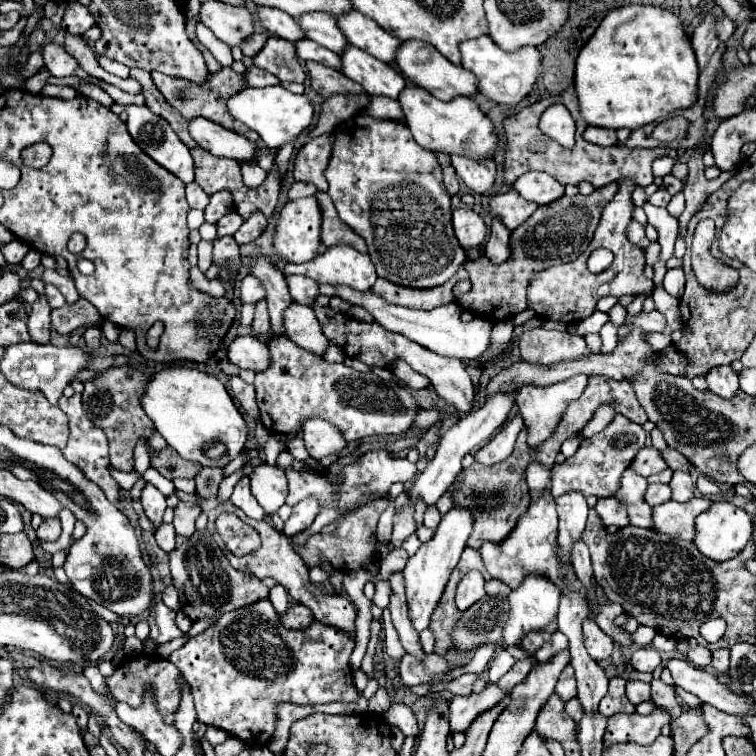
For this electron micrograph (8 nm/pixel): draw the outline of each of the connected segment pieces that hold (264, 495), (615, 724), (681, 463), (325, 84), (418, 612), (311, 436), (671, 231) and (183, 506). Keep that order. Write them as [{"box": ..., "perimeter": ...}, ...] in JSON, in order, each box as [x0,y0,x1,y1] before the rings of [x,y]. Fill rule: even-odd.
[{"box":[250,465,288,515],"perimeter":[[[260,465],[250,475],[252,493],[258,503],[264,507],[266,515],[272,515],[284,505],[288,495],[288,479],[286,473],[276,465]]]},{"box":[604,707,674,745],"perimeter":[[[654,707],[648,715],[638,713],[616,713],[608,719],[608,731],[604,735],[604,745],[614,741],[636,741],[650,745],[664,725],[670,725],[674,717],[660,707]]]},{"box":[660,447,692,471],"perimeter":[[[668,447],[666,451],[662,451],[660,455],[664,457],[664,461],[668,461],[668,465],[672,467],[672,471],[676,471],[676,469],[682,469],[682,471],[686,469],[686,471],[690,471],[690,467],[692,467],[692,465],[688,463],[688,459],[684,459],[678,451],[674,451],[674,449],[670,449],[670,447]]]},{"box":[306,61,364,99],"perimeter":[[[306,61],[306,71],[310,77],[310,87],[324,99],[332,93],[364,93],[364,89],[356,81],[348,79],[332,67],[324,67],[316,61]]]},{"box":[402,507,474,631],"perimeter":[[[452,507],[440,521],[434,531],[434,537],[428,543],[422,543],[414,557],[408,559],[402,575],[406,579],[406,597],[408,597],[408,613],[416,627],[422,631],[430,623],[430,615],[448,583],[452,569],[458,565],[460,555],[466,547],[466,541],[474,529],[474,511],[470,507]]]},{"box":[302,419,346,459],"perimeter":[[[312,419],[304,423],[302,435],[306,449],[314,459],[324,459],[328,455],[340,453],[346,447],[344,439],[340,439],[340,431],[336,431],[336,427],[330,427],[330,423],[324,419]]]},{"box":[642,203,678,263],"perimeter":[[[644,203],[642,209],[648,215],[648,223],[652,223],[658,231],[658,243],[662,247],[660,261],[666,263],[674,253],[674,243],[676,243],[676,235],[678,235],[678,219],[672,217],[666,209],[654,207],[650,203]]]},{"box":[172,501,198,537],"perimeter":[[[180,501],[180,503],[174,507],[174,521],[172,521],[172,525],[174,525],[174,529],[176,529],[176,535],[192,537],[196,517],[198,517],[196,503],[184,503],[184,501]]]}]

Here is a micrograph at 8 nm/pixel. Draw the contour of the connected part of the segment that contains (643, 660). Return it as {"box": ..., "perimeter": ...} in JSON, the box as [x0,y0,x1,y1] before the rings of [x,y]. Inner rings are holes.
{"box":[630,647,662,673],"perimeter":[[[640,647],[638,651],[634,651],[630,663],[632,663],[632,667],[634,667],[636,671],[650,671],[650,673],[652,673],[652,671],[662,663],[662,657],[660,657],[660,653],[658,653],[656,649],[652,649],[652,647]]]}

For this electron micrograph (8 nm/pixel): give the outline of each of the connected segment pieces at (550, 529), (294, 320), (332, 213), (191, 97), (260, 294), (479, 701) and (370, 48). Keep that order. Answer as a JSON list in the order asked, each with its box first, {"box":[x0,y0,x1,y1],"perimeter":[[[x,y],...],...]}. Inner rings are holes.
[{"box":[480,463,596,619],"perimeter":[[[530,463],[530,467],[526,469],[526,481],[528,481],[528,487],[530,487],[530,497],[532,497],[528,511],[518,519],[516,527],[508,533],[506,539],[502,539],[500,543],[486,541],[480,547],[480,555],[482,555],[482,561],[486,565],[486,571],[494,579],[506,583],[510,589],[518,589],[522,585],[524,577],[528,577],[528,575],[542,575],[546,579],[552,579],[552,583],[560,591],[564,591],[564,585],[568,581],[568,585],[584,597],[584,601],[588,603],[590,617],[594,619],[596,611],[592,609],[592,601],[590,601],[586,585],[578,579],[576,571],[570,565],[564,565],[558,559],[558,535],[556,535],[558,515],[556,515],[554,499],[548,495],[548,475],[550,475],[550,469],[546,469],[542,463]],[[562,569],[566,571],[564,577],[560,575]]]},{"box":[284,301,328,355],"perimeter":[[[296,301],[284,311],[284,335],[316,355],[322,355],[324,347],[328,345],[314,311],[308,305],[300,305]]]},{"box":[314,191,368,253],"perimeter":[[[317,191],[314,195],[318,200],[318,205],[322,209],[322,243],[326,247],[334,245],[352,245],[354,249],[360,249],[362,253],[368,251],[364,239],[356,235],[344,221],[341,221],[332,199],[328,193]]]},{"box":[150,67,260,143],"perimeter":[[[222,67],[220,73],[210,75],[210,79],[208,79],[208,83],[204,83],[204,87],[196,87],[194,83],[188,83],[186,79],[166,77],[166,75],[158,73],[158,71],[152,71],[150,75],[152,75],[152,79],[154,79],[156,89],[166,97],[166,101],[168,101],[184,119],[206,117],[206,119],[210,119],[210,121],[214,121],[214,123],[218,123],[218,125],[222,125],[222,127],[238,133],[238,135],[244,135],[244,137],[246,137],[248,141],[252,141],[252,143],[260,143],[260,137],[256,135],[256,131],[244,127],[242,123],[236,123],[236,119],[232,119],[232,117],[228,115],[228,111],[226,111],[226,99],[228,99],[228,95],[240,91],[240,87],[246,87],[246,85],[242,83],[242,75],[234,73],[230,67]]]},{"box":[240,275,264,303],"perimeter":[[[248,275],[242,279],[240,283],[240,301],[246,303],[258,303],[260,299],[264,299],[264,289],[260,287],[260,281],[256,281],[256,277]]]},{"box":[450,683,508,733],"perimeter":[[[488,683],[480,695],[470,693],[466,697],[452,697],[450,699],[450,731],[452,733],[466,731],[472,719],[476,719],[476,715],[500,703],[504,695],[508,695],[508,691],[498,691],[492,683]]]},{"box":[336,9,400,63],"perimeter":[[[352,9],[336,17],[336,23],[348,43],[368,51],[370,55],[376,55],[376,59],[392,63],[396,45],[400,45],[400,39],[384,33],[372,19],[362,15],[360,11]]]}]

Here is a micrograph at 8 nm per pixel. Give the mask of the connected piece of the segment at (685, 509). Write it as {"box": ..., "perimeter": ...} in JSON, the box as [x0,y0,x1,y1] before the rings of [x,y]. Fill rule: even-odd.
{"box":[652,493,712,541],"perimeter":[[[698,493],[686,503],[678,503],[670,499],[662,505],[656,505],[652,509],[652,529],[658,533],[672,535],[672,539],[678,541],[692,541],[694,519],[700,511],[706,511],[710,503],[712,503],[710,497]]]}

